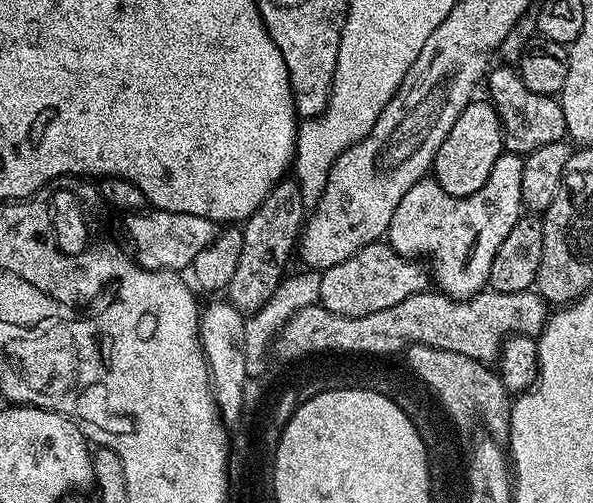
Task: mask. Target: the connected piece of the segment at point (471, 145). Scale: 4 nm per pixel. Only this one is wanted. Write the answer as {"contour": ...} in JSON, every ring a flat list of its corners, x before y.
{"contour":[[473,101,462,109,458,121,450,128,450,133,442,145,438,145,438,153,432,162,431,174,436,183,446,189,454,197,466,197,478,193,482,185,490,177,494,169,494,161,504,151,504,131,500,128,500,118,491,102]]}

